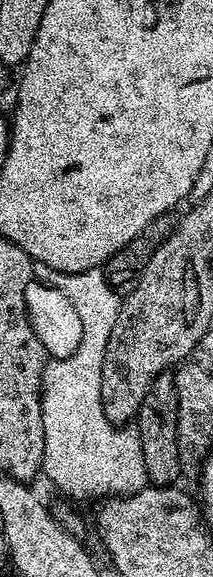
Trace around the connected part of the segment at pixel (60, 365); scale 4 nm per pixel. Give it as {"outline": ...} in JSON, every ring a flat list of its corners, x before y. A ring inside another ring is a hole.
{"outline":[[43,268,40,277,41,280,50,284,53,289,58,289,63,293,68,299,68,303,72,303,76,315,80,315,80,327,82,328,80,343,76,347,76,351,67,357,47,360,46,369,42,373,42,414,44,415,44,459,42,460,42,473,52,484,59,485,64,492,75,493,78,497,102,497,101,499,109,499,132,495,136,491,147,488,148,485,146,468,144,467,144,451,140,451,140,435,137,428,113,425,108,419,108,415,104,415,104,407,100,403,100,375,104,367,104,351,108,347,108,339,112,335,112,327,116,327,116,315,118,314,120,304,119,290,106,281,106,274,101,268,89,269,83,273,58,273,54,269]]}

